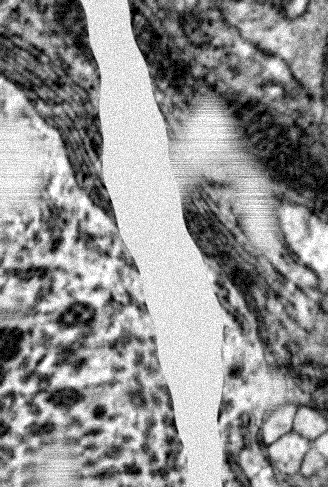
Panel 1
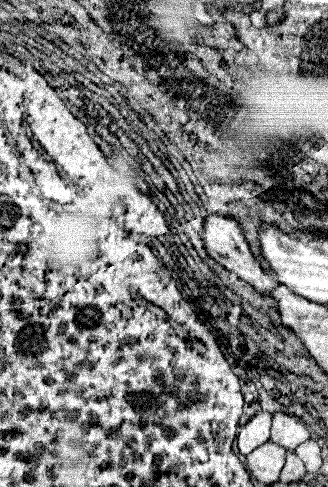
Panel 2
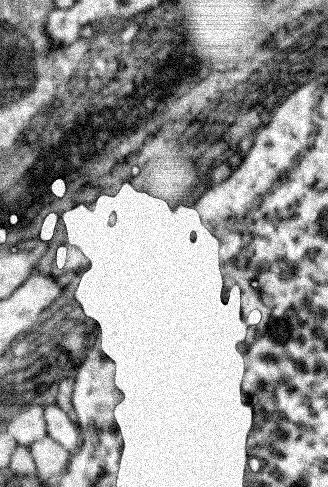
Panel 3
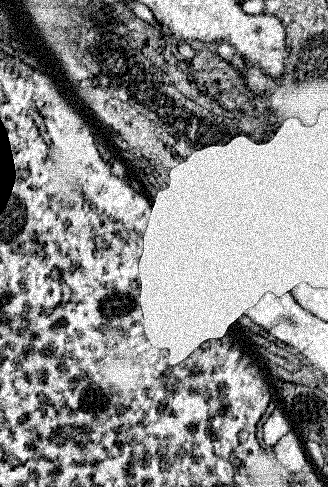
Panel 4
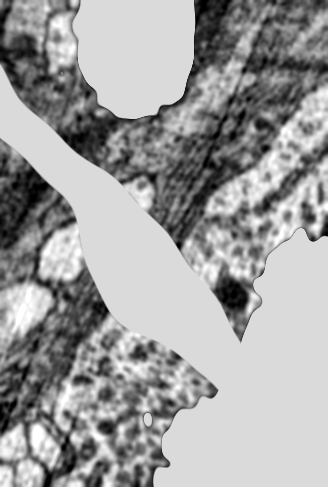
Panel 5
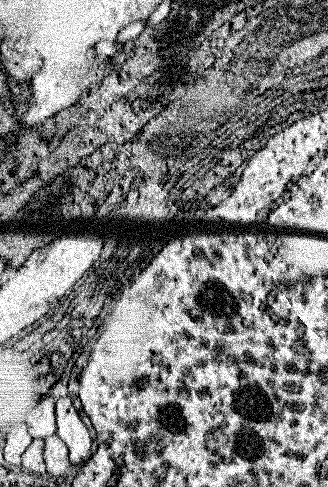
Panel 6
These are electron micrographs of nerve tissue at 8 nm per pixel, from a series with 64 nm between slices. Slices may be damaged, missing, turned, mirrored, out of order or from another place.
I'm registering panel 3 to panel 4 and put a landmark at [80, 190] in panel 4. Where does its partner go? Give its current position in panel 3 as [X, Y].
[262, 200]

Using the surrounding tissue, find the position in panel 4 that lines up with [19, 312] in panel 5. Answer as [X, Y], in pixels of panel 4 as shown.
[265, 304]

